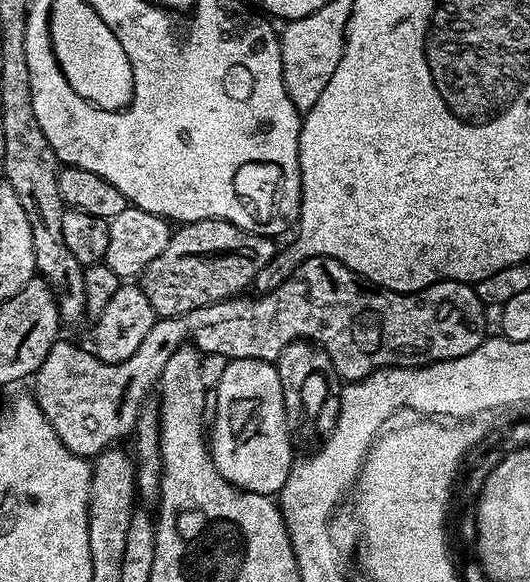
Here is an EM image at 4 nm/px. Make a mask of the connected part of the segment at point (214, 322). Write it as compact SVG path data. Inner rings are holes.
M308 256L288 279L268 294L259 296L235 296L200 307L177 318L157 317L146 332L146 340L138 344L138 352L130 360L118 364L104 362L91 349L83 350L72 342L58 340L50 348L46 360L36 370L34 383L36 403L42 408L46 420L58 432L58 440L78 456L92 460L103 450L115 447L119 438L133 433L140 411L149 401L148 393L157 389L166 360L174 356L178 347L191 339L201 355L221 354L233 358L253 358L275 363L280 353L291 342L307 340L315 342L328 353L332 370L344 377L345 383L361 382L367 374L383 370L386 366L429 366L432 362L466 356L482 344L488 330L485 302L476 295L475 285L467 282L436 282L415 294L403 294L375 286L368 278L356 274L346 264L333 258Z

